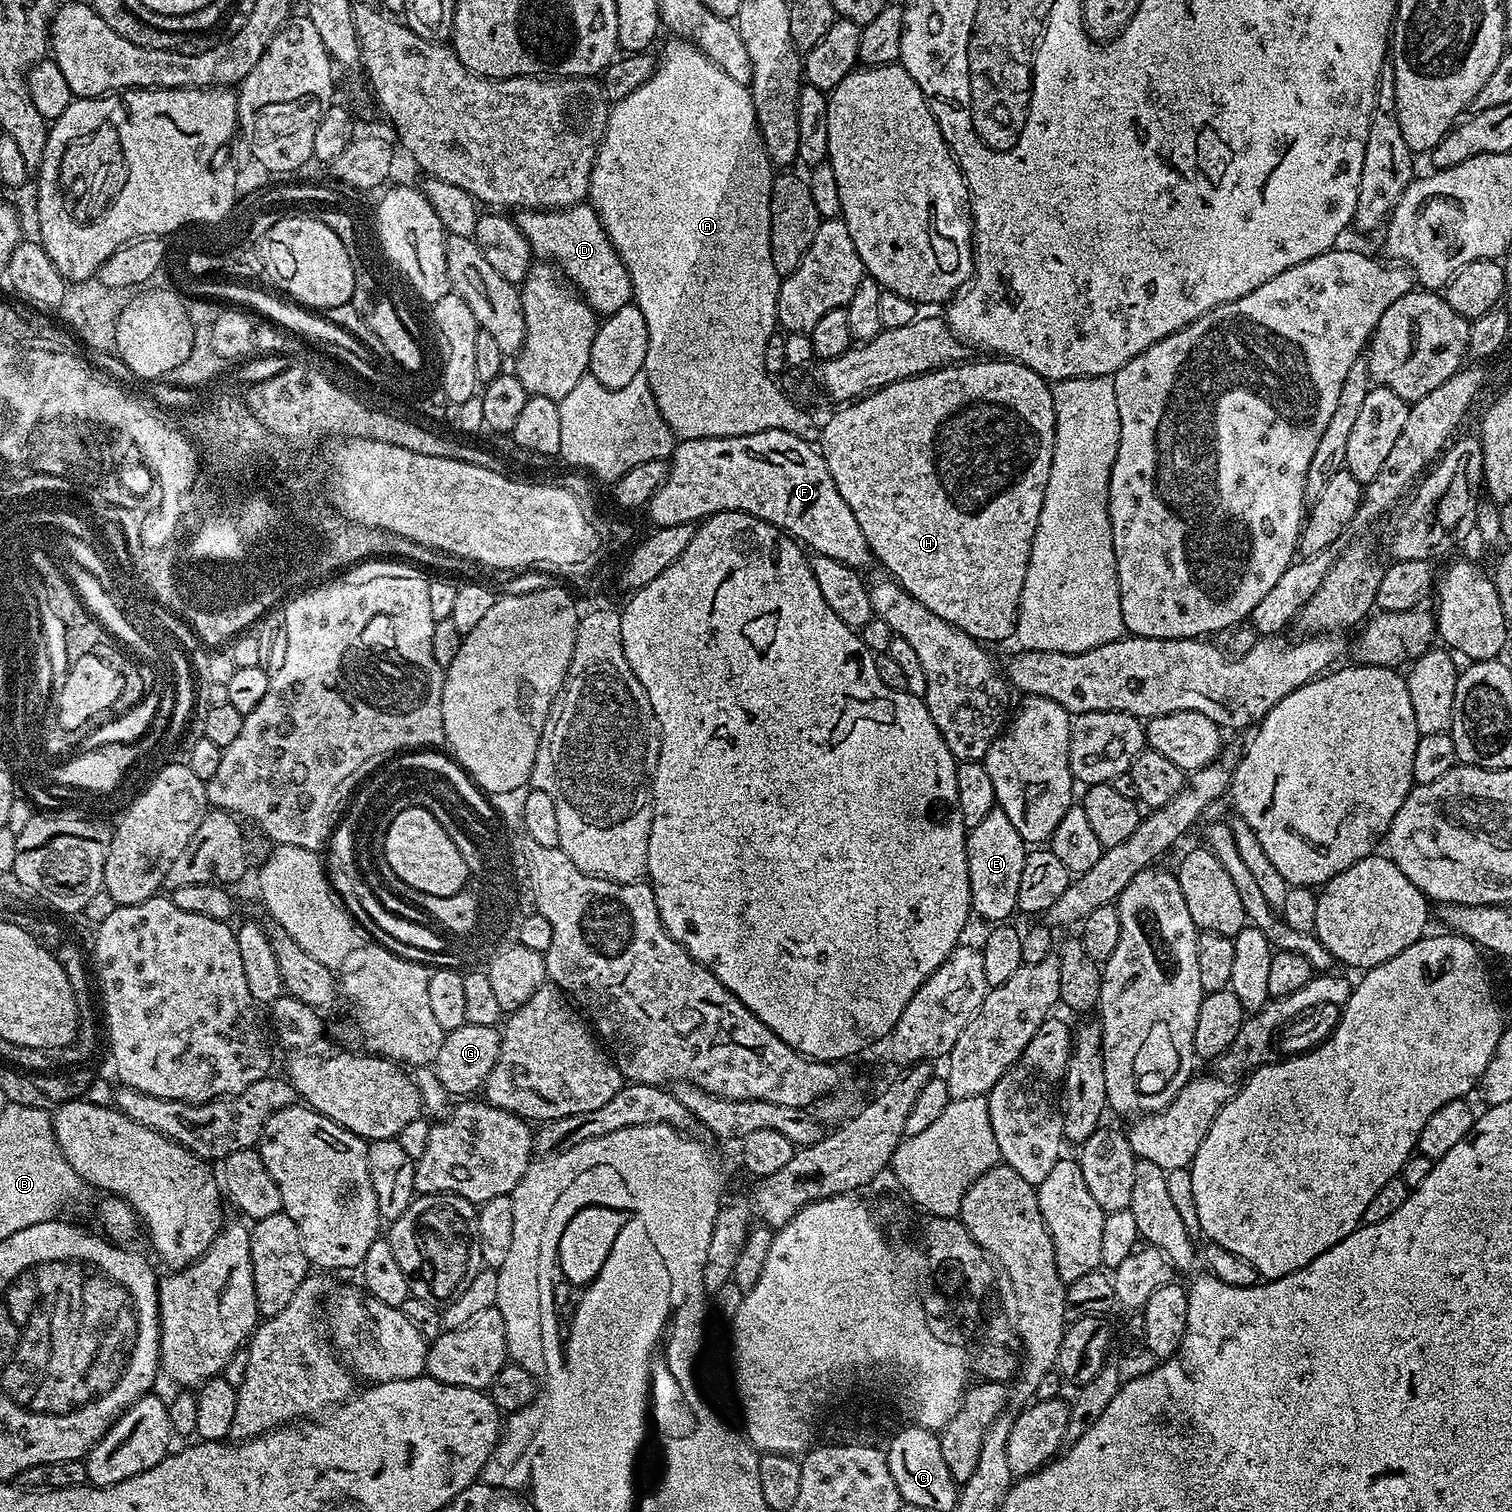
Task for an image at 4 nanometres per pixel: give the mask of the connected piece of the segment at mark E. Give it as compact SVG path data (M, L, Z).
M994 807L978 826L967 829L966 870L970 874L970 898L972 911L988 922L1004 922L1011 912L1017 911L1018 881L1022 879L1022 866L1026 855L1026 843L1018 830L1000 807Z

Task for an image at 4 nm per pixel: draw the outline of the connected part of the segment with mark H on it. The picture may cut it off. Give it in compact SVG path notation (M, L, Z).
M988 358L961 362L947 368L938 368L902 382L887 384L877 392L869 392L858 400L845 403L825 424L818 441L819 447L826 453L828 469L838 486L838 494L854 510L862 534L870 546L873 557L884 563L889 577L911 596L918 598L926 610L938 614L958 630L973 636L975 640L1009 640L1016 635L1016 619L1020 613L1020 595L1026 582L1026 566L1030 562L1030 550L1034 542L1034 530L1038 526L1038 514L1042 514L1042 502L1046 498L1046 486L1050 478L1050 466L1054 458L1054 398L1049 381L1040 377L1024 364L1007 358Z

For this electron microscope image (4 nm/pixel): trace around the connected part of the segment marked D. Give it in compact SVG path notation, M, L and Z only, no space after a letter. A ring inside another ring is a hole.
M581 202L555 210L524 210L515 221L528 239L533 257L555 264L563 279L575 287L593 312L605 317L633 303L630 274L618 258L591 203Z

